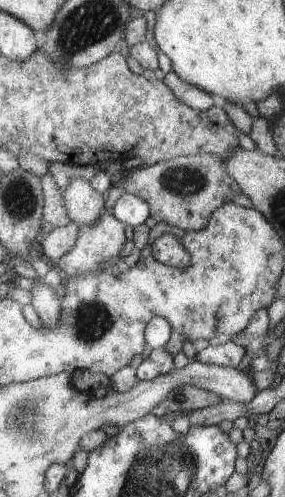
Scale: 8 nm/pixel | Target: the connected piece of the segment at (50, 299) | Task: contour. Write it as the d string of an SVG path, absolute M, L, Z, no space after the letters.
M46 284L34 285L28 290L32 293L31 306L39 320L49 329L59 324L60 291L54 290Z

